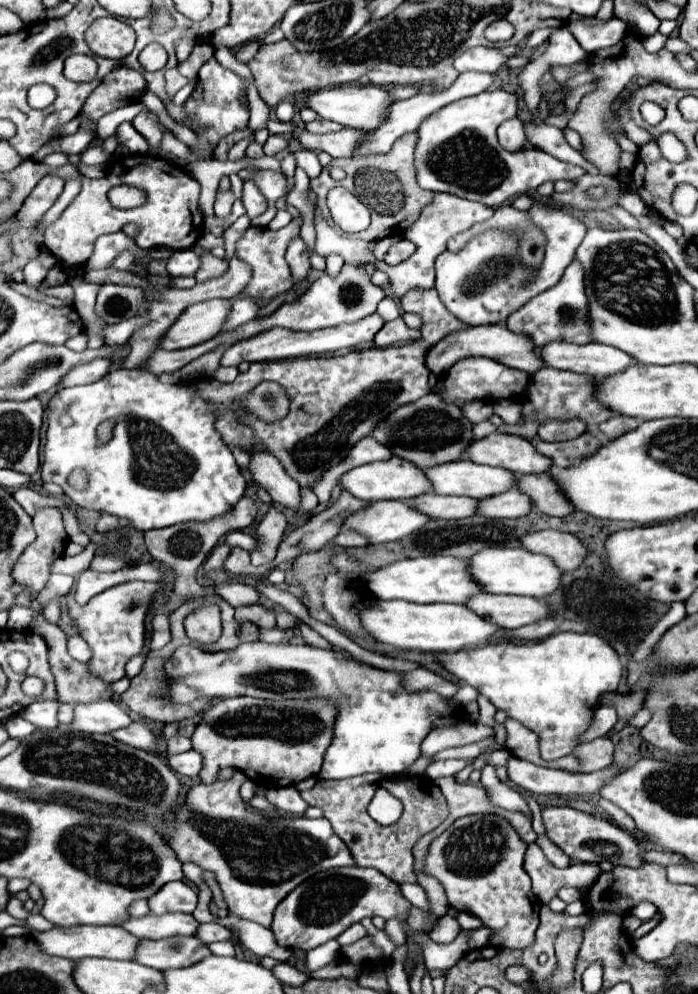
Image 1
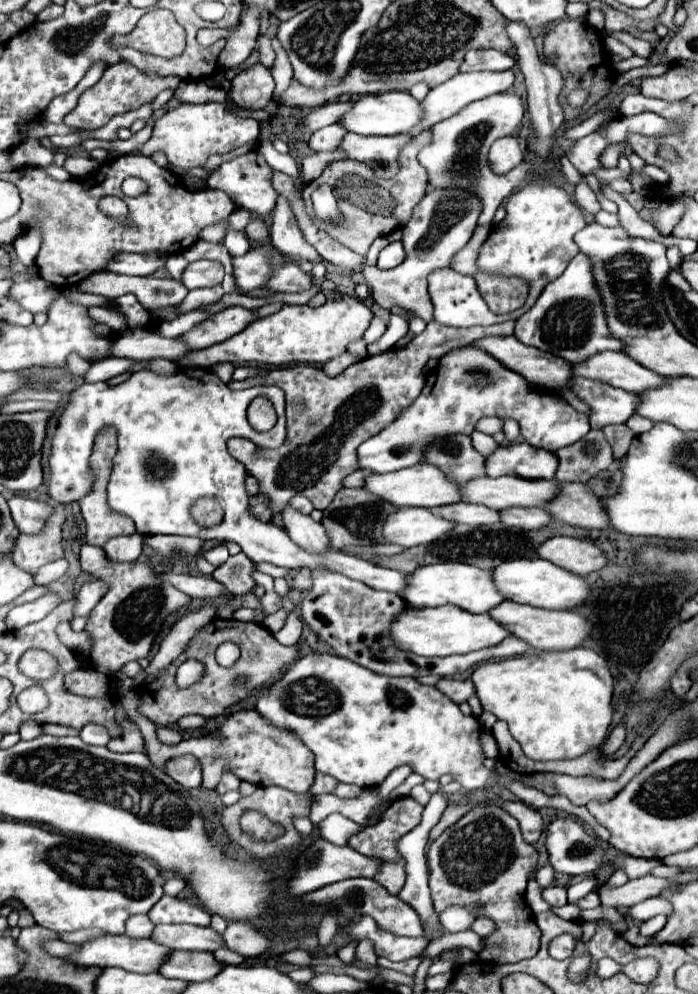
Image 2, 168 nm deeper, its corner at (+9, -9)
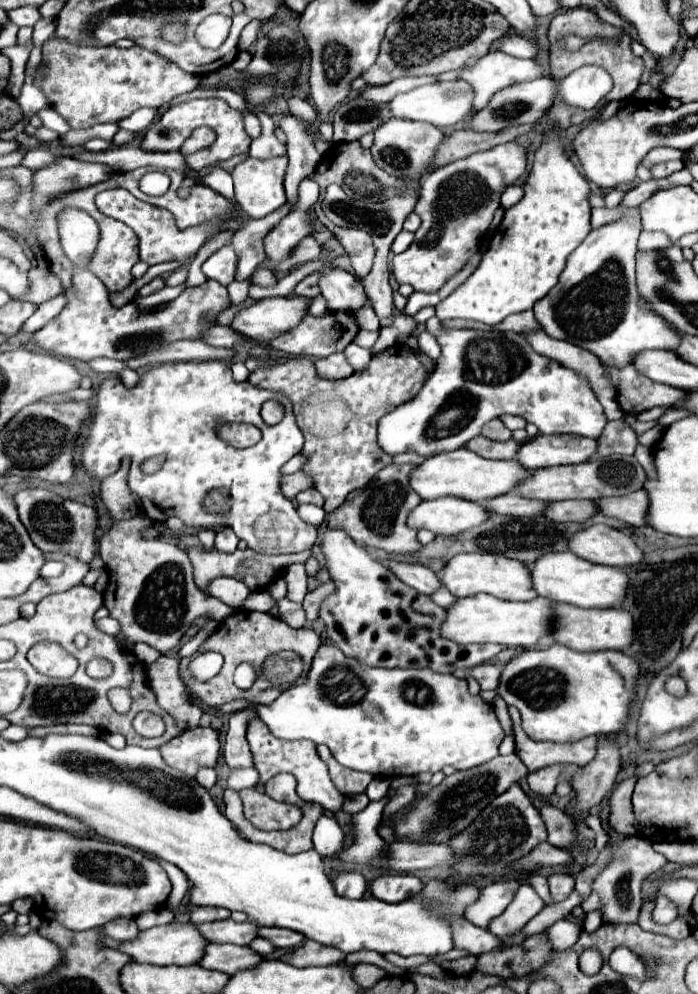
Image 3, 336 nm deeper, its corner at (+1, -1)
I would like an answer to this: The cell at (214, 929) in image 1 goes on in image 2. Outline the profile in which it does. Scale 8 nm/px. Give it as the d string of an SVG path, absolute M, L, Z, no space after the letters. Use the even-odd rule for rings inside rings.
M230 922L222 938L228 950L234 950L246 958L256 958L264 954L270 944L270 938L266 934L244 922Z

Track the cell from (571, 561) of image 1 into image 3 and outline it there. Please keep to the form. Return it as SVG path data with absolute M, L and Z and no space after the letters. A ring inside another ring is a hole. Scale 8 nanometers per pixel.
M594 524L574 534L570 550L584 560L606 566L632 566L644 558L644 552L628 534L606 524Z

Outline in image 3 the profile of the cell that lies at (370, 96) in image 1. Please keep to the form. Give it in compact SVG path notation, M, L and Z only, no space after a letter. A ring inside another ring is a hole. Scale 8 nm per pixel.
M452 80L452 82L434 82L434 84L418 86L406 94L398 94L390 102L390 110L396 118L420 120L420 122L430 122L438 128L446 128L446 126L456 126L456 124L468 120L474 114L472 102L474 102L472 86L462 80Z

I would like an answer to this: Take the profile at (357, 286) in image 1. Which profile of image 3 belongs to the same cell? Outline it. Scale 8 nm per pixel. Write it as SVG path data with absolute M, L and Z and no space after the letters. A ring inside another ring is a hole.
M326 312L320 318L314 318L312 314L306 314L300 326L296 326L290 332L284 332L282 336L270 340L270 348L290 354L290 356L312 356L312 358L326 358L334 352L342 352L356 336L358 324L354 322L352 314L346 312Z

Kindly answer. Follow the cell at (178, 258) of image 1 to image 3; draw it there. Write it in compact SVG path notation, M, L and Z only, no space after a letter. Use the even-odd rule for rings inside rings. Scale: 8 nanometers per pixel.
M228 244L228 246L222 246L218 252L214 252L202 264L202 272L206 274L206 278L216 280L222 286L228 286L230 282L234 282L236 266L238 266L238 256L234 254L234 248Z

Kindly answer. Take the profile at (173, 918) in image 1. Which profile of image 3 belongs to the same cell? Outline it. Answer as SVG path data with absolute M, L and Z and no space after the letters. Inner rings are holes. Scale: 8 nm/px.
M232 918L222 922L208 922L196 926L208 942L230 942L230 944L250 944L258 936L258 924L254 920L234 922Z

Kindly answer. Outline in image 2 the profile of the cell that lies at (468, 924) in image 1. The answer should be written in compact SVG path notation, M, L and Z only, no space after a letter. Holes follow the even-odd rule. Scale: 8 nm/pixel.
M478 918L478 920L474 922L474 926L470 926L470 930L484 938L484 936L488 936L488 934L494 930L494 924L492 924L490 920L486 920L486 918Z

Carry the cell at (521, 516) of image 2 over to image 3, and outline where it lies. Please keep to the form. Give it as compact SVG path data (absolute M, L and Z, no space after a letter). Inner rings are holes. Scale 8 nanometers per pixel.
M562 500L552 502L546 510L546 518L554 522L586 522L590 516L598 514L598 504L590 500Z

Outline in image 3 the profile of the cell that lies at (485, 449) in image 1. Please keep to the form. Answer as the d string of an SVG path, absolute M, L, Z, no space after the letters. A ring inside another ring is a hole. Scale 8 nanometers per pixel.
M578 434L536 436L518 450L518 462L530 470L558 465L576 465L590 460L596 452L594 438L578 438Z

